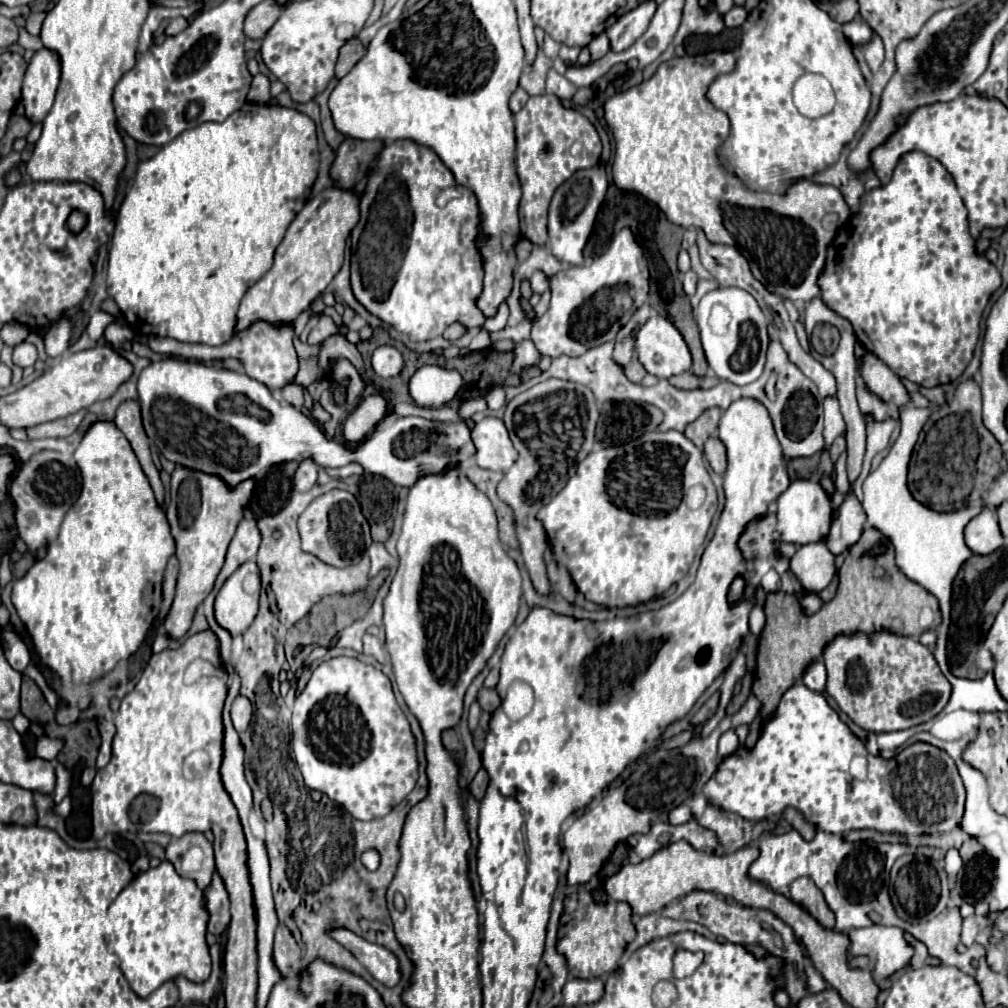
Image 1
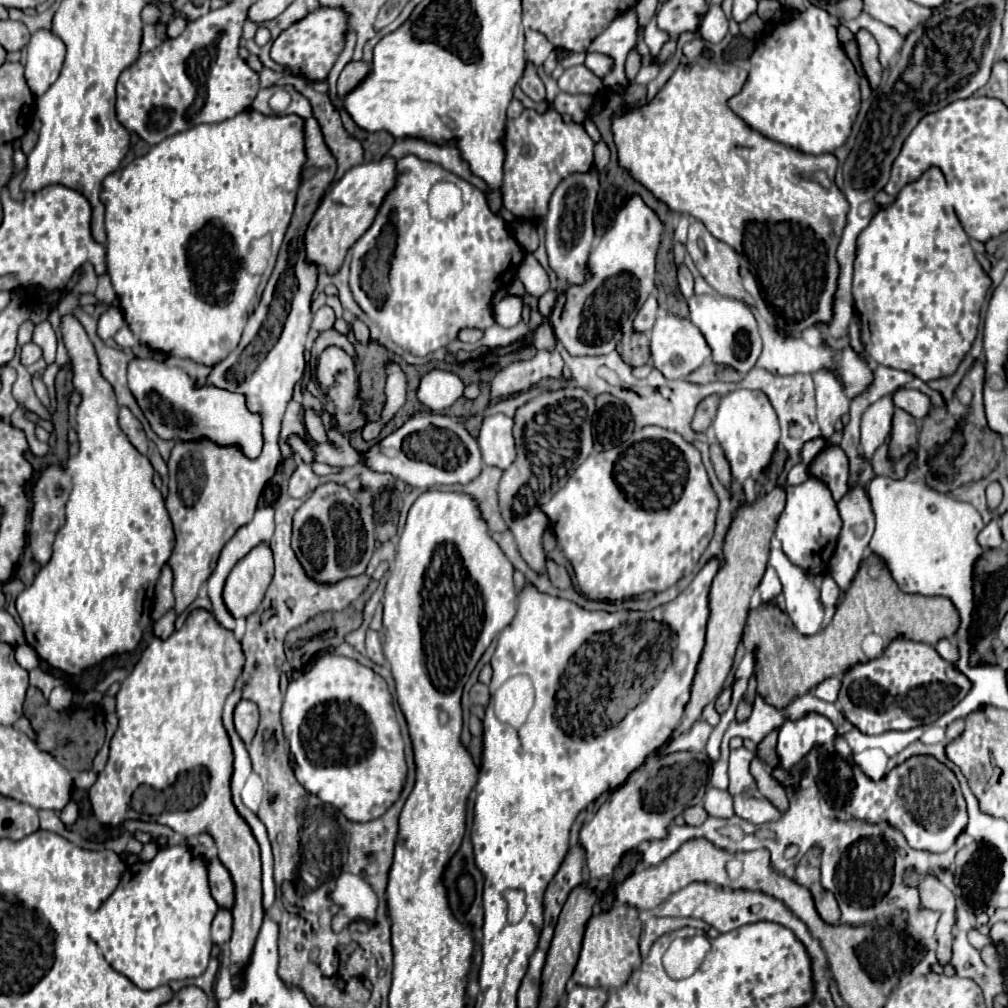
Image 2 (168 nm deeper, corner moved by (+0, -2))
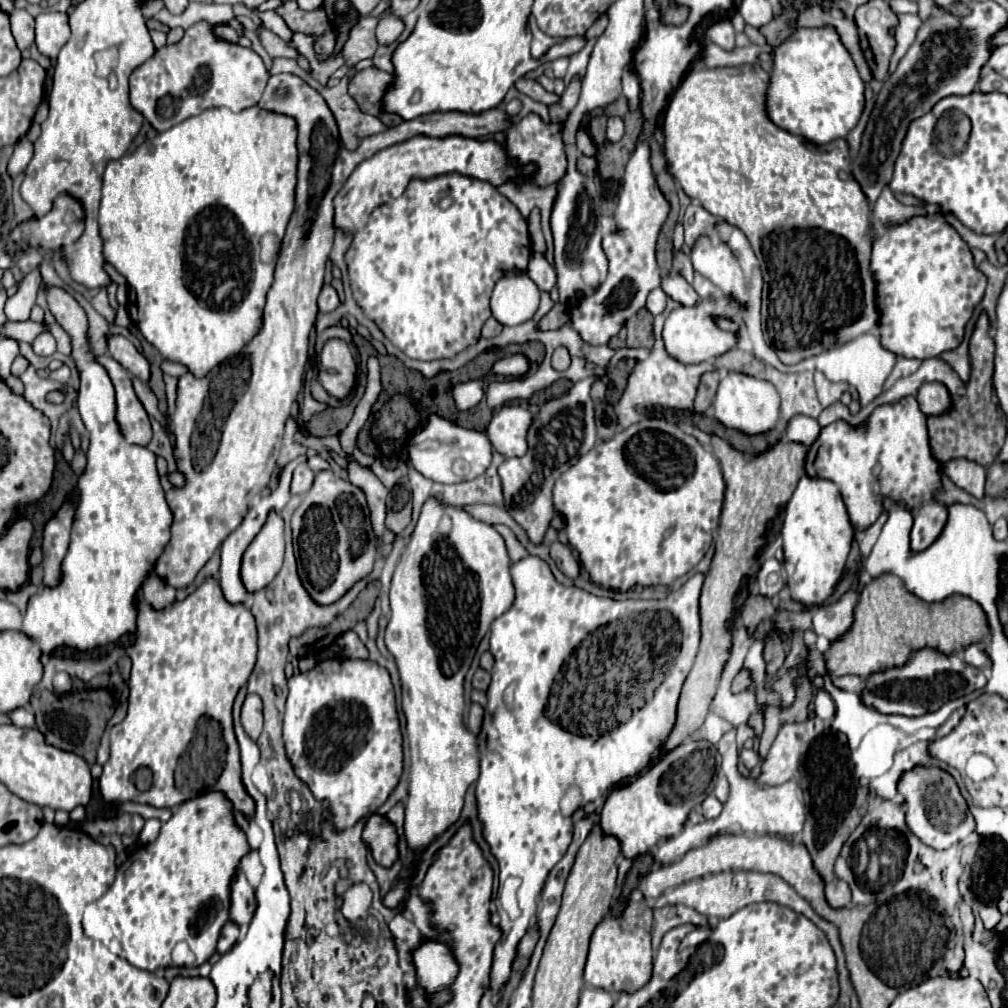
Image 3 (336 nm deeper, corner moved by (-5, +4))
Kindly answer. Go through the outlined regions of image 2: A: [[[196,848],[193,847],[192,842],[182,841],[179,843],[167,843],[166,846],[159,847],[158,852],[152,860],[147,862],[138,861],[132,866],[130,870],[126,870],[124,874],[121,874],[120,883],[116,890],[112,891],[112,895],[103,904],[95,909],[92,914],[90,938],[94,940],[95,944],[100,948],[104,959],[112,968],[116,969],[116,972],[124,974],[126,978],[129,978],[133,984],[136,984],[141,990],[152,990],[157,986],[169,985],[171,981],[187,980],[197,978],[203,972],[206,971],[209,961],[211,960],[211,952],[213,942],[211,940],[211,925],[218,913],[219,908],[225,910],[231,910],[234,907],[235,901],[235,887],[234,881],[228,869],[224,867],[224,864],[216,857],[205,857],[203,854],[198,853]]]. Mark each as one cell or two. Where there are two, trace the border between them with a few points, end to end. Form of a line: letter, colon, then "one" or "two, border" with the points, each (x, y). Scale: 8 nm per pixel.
A: two, border (205, 857), (210, 893), (219, 907)

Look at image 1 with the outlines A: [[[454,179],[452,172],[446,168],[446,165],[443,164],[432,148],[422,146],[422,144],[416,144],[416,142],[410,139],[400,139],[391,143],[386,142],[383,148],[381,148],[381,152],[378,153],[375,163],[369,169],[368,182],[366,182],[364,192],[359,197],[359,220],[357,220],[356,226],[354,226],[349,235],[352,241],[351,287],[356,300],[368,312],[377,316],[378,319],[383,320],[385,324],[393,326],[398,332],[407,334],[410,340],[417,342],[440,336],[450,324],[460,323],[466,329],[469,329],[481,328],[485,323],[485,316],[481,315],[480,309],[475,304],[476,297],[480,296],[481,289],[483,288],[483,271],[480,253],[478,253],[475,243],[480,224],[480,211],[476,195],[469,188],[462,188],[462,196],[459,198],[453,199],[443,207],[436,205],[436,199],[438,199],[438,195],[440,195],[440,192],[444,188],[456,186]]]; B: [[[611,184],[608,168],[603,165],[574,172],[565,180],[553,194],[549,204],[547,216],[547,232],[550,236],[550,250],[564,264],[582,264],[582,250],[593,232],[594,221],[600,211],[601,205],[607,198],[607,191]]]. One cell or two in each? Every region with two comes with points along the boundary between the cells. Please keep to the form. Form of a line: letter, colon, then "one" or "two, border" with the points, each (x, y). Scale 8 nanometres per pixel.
A: one
B: one

